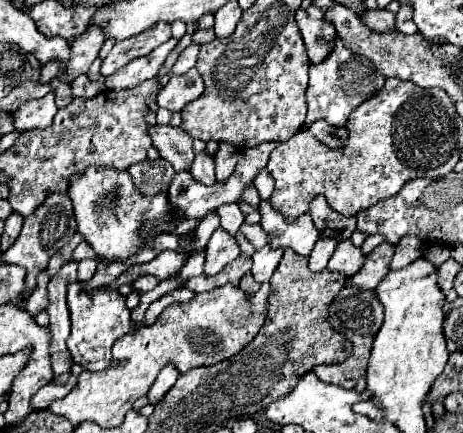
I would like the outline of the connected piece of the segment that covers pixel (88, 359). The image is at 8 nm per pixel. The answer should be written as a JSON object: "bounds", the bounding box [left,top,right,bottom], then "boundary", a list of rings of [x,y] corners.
{"bounds":[68,284,136,370],"boundary":[[[80,284],[68,286],[68,310],[72,320],[72,332],[68,338],[68,350],[72,354],[72,360],[82,364],[86,370],[104,370],[110,366],[110,350],[114,340],[118,340],[124,334],[134,334],[136,326],[132,322],[130,310],[126,308],[126,298],[120,292],[86,292],[80,288]]]}

